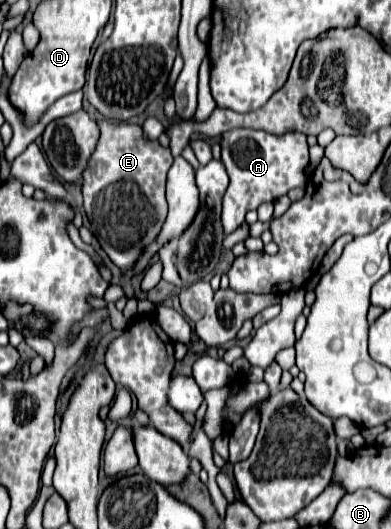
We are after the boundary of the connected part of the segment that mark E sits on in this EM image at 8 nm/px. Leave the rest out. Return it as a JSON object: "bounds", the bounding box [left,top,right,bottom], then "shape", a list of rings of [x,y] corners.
{"bounds":[83,121,173,269],"shape":[[[99,121],[99,127],[101,127],[99,145],[91,155],[91,165],[87,167],[87,173],[83,175],[83,205],[91,221],[91,233],[97,237],[101,249],[109,255],[109,259],[117,267],[131,269],[141,259],[145,247],[157,241],[161,227],[167,219],[165,181],[167,181],[167,171],[173,165],[173,155],[171,149],[163,147],[157,139],[145,139],[143,129],[139,125],[127,125],[127,123],[113,125],[109,121]]]}

